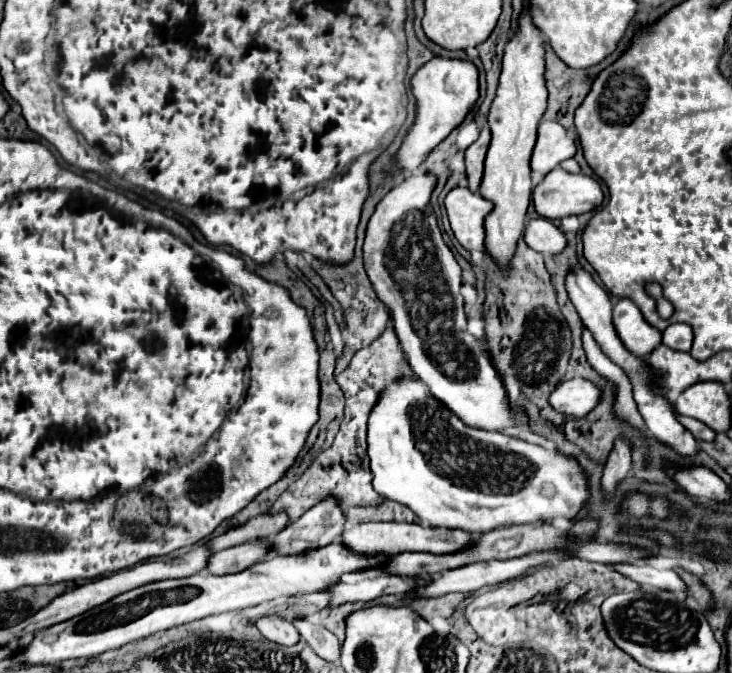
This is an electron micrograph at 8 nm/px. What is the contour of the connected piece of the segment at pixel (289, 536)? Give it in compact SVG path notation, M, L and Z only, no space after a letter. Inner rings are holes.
M322 499L322 503L316 503L274 537L272 553L298 555L306 549L334 543L342 535L344 523L346 511L342 509L340 499Z

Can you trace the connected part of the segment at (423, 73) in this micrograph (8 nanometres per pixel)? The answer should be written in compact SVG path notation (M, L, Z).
M434 57L412 75L410 89L416 97L416 117L414 117L414 125L404 135L404 141L392 161L394 169L398 171L416 169L424 161L424 157L440 141L444 141L456 125L462 123L466 113L478 99L478 69L470 61Z

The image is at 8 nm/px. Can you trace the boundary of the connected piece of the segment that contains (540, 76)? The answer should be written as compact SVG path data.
M524 1L524 11L520 17L520 29L516 35L510 37L506 49L504 49L504 61L502 61L502 75L498 83L496 97L492 101L490 113L488 113L488 123L492 129L492 141L488 147L486 163L484 163L484 177L482 177L482 187L478 193L494 203L490 215L486 217L484 229L486 229L486 253L494 259L494 263L500 269L510 269L510 259L514 257L516 243L522 237L524 231L524 219L526 219L526 209L530 203L530 193L532 193L532 183L530 183L530 155L532 147L536 143L536 129L538 123L546 111L546 83L544 83L544 39L540 31L534 27L530 15L526 13L526 1Z

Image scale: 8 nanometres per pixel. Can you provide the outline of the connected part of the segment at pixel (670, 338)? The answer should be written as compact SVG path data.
M672 323L662 331L662 343L676 351L690 351L692 339L692 327L684 323Z

